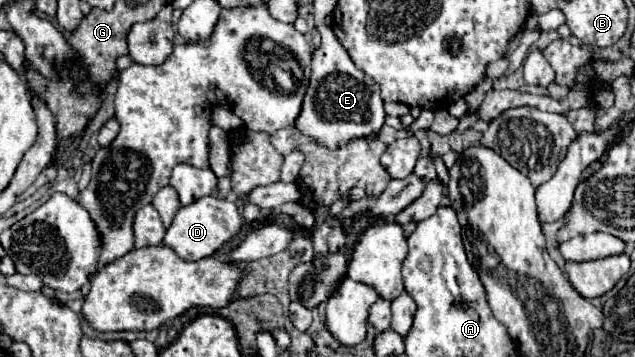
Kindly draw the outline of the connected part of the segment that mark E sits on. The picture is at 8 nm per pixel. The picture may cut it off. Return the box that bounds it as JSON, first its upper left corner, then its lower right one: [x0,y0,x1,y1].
[295,20,387,150]

